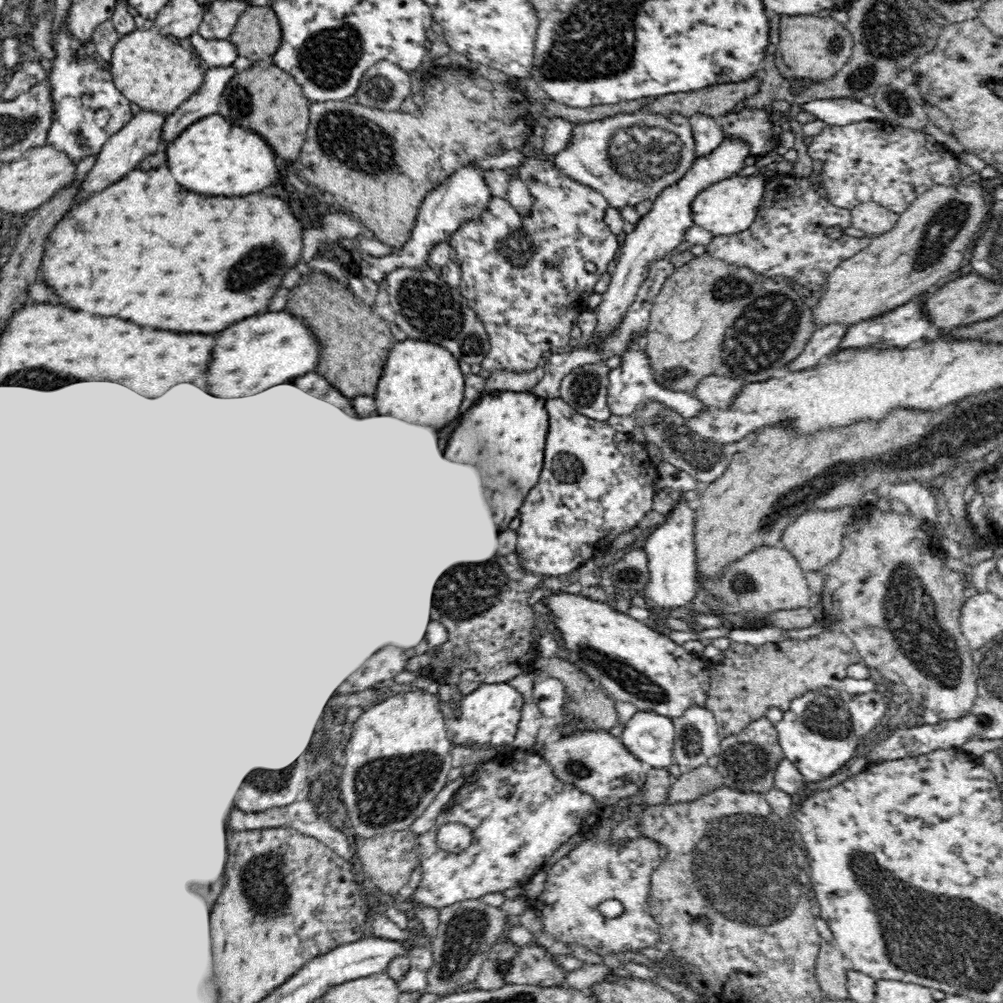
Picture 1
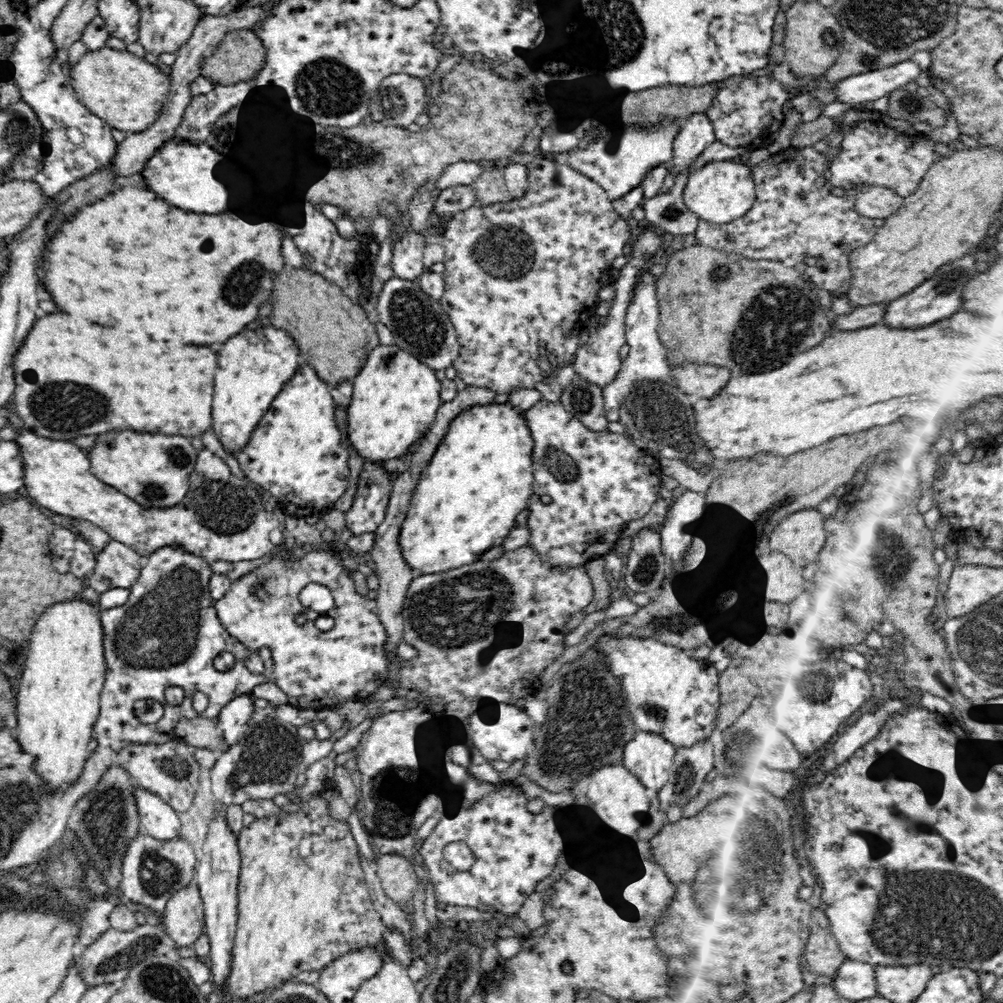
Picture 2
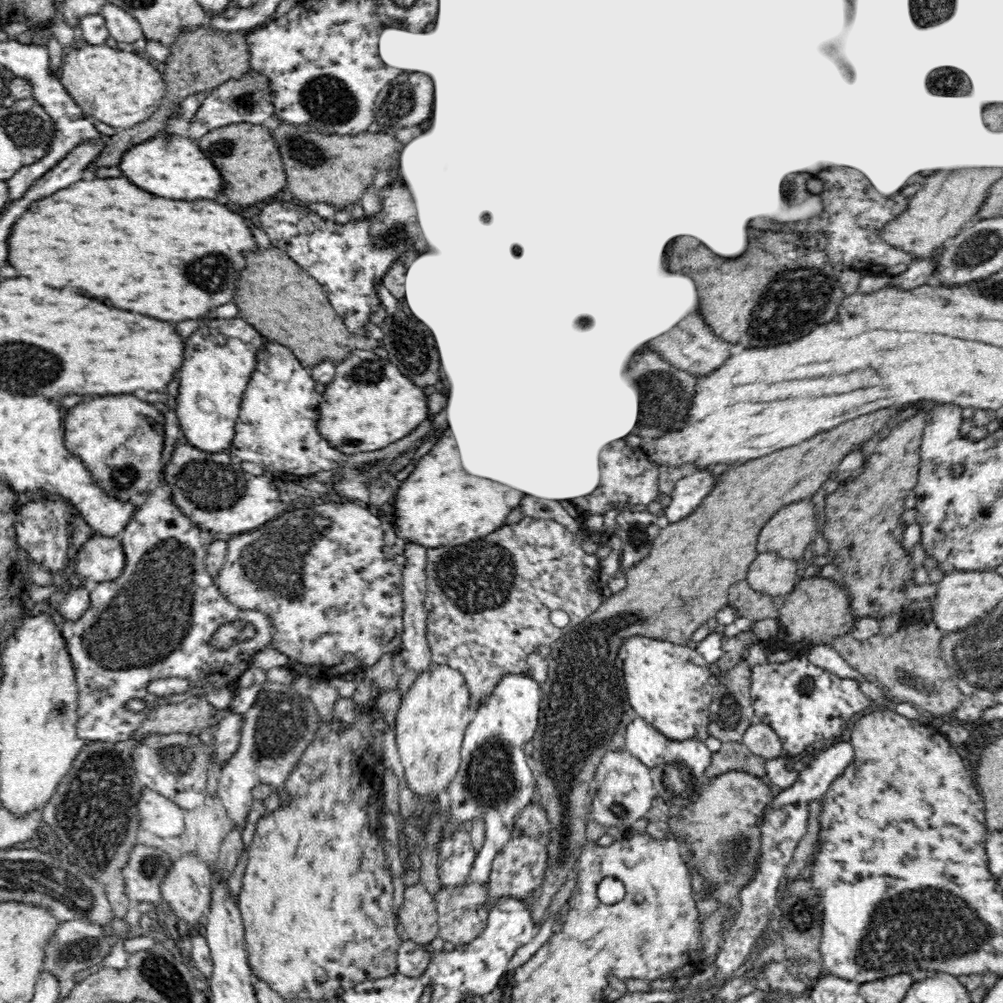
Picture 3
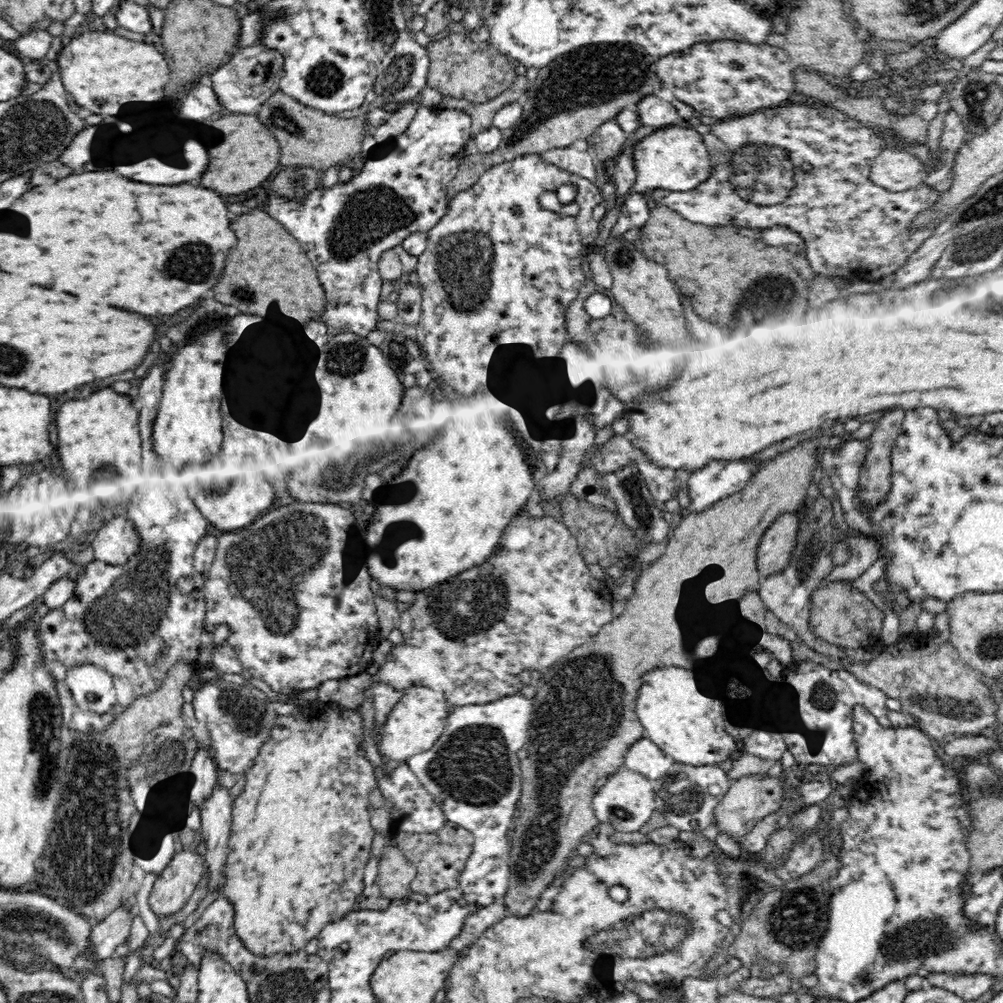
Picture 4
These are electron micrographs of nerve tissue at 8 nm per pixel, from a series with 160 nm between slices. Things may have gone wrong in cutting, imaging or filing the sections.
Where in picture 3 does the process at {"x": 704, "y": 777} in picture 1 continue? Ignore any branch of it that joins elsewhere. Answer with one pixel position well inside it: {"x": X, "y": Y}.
{"x": 737, "y": 757}

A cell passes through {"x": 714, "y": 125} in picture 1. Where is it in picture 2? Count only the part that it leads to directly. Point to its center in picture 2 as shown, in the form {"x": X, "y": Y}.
{"x": 698, "y": 131}

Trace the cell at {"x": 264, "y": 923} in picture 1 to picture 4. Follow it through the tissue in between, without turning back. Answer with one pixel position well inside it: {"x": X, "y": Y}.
{"x": 296, "y": 854}

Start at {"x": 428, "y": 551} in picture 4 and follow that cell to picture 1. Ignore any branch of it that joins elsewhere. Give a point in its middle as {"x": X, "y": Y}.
{"x": 497, "y": 455}

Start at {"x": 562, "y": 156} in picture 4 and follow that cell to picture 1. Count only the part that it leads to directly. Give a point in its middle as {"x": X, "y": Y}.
{"x": 633, "y": 158}

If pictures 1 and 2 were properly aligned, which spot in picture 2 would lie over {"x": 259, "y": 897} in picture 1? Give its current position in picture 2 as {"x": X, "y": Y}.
{"x": 278, "y": 890}

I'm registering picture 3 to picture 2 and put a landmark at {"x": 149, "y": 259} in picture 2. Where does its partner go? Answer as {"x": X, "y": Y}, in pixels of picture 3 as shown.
{"x": 133, "y": 239}

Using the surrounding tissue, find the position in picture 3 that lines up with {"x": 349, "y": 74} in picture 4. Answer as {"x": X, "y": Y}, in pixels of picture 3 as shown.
{"x": 349, "y": 92}

